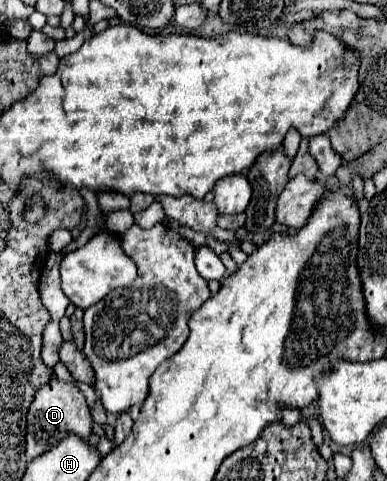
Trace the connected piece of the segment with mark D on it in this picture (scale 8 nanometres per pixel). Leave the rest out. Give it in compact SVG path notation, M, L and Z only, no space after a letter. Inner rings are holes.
M52 380L36 392L36 398L28 410L26 456L32 460L32 458L52 450L52 446L60 444L60 440L64 440L64 436L68 436L68 434L78 434L80 438L88 440L92 434L92 426L94 426L94 418L90 414L84 394L72 384Z

